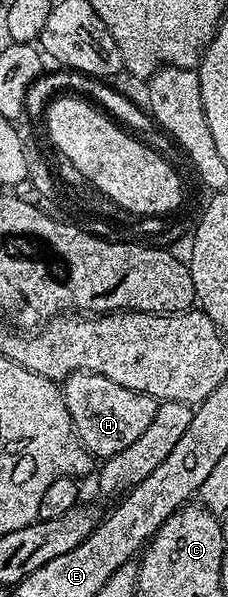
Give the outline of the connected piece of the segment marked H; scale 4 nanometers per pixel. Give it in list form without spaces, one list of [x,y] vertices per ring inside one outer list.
[[[74,372],[62,381],[61,387],[75,433],[95,458],[110,458],[133,446],[149,430],[149,422],[153,422],[160,405],[149,394],[134,392],[98,374]]]

